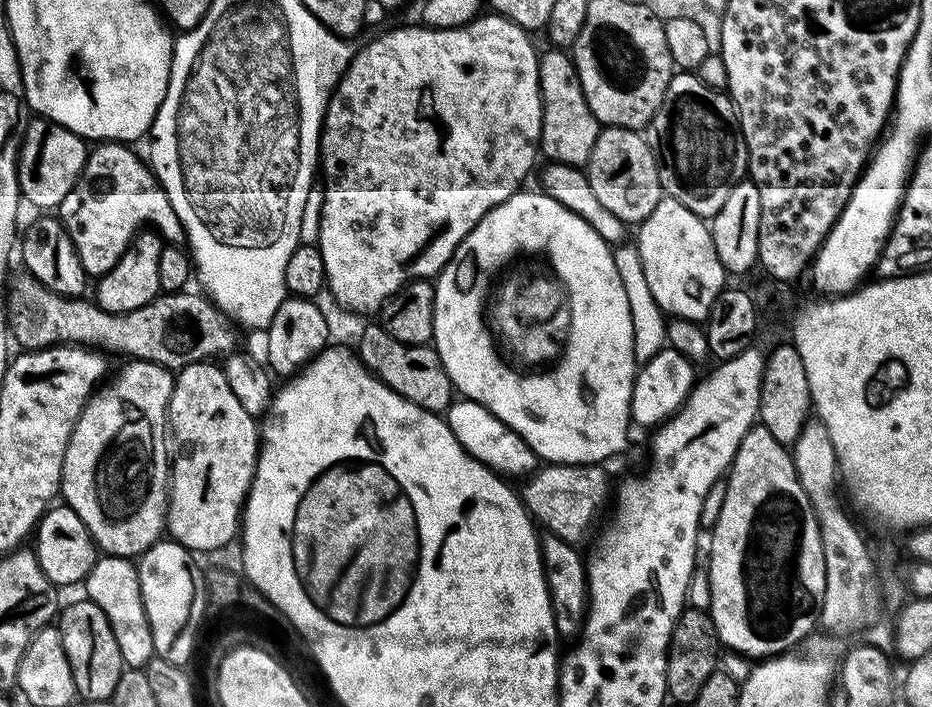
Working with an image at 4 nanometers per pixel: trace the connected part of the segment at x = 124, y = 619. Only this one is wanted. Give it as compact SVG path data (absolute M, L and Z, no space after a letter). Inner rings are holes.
M101 555L95 566L88 571L82 581L87 599L94 602L106 614L110 630L114 630L114 639L129 669L143 669L156 656L154 636L150 634L150 622L146 618L146 606L142 602L139 567L127 556Z

